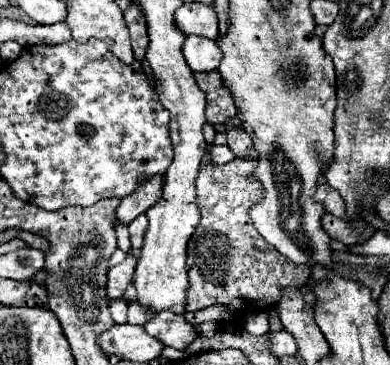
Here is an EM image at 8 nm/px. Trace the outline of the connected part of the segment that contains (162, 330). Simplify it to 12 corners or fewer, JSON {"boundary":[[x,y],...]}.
{"boundary":[[159,311],[145,331],[173,349],[187,349],[195,327],[183,315]]}

